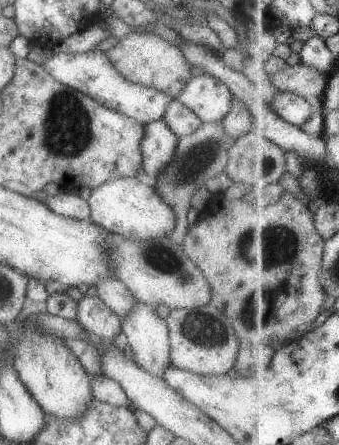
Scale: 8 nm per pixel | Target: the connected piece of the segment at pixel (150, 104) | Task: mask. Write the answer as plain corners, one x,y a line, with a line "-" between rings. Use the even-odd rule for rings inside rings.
96,48
86,53
52,53
40,63
40,67
55,81
84,93
87,97
92,97
97,103
102,103
107,108
134,119
141,126
162,119
172,99
166,93
126,81
110,65
108,57

